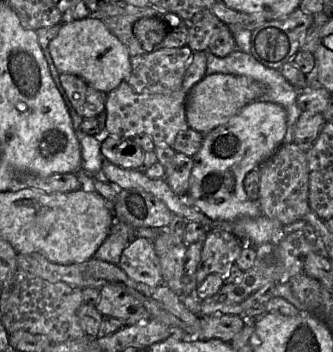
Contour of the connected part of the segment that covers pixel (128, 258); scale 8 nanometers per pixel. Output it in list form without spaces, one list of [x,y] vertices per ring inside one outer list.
[[[133,237],[122,251],[118,266],[129,278],[149,287],[165,284],[153,243],[146,238]]]

